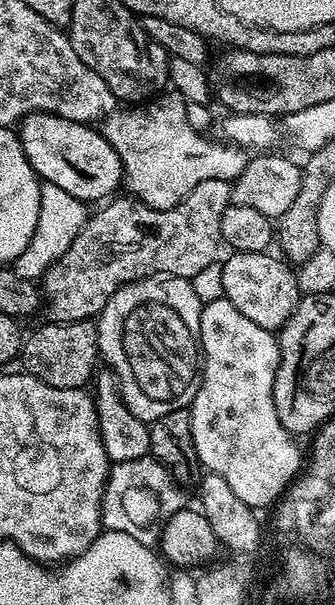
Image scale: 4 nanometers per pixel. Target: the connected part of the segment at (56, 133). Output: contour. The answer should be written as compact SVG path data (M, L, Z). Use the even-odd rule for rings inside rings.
M30 112L20 121L18 135L20 145L30 162L30 166L36 171L36 175L40 177L44 184L58 186L62 190L66 190L66 194L85 202L91 202L91 200L104 202L115 193L112 191L116 187L121 187L124 167L114 150L114 146L110 146L110 142L101 131L96 129L95 132L94 129L95 127L80 124L77 120L56 116L53 112Z

